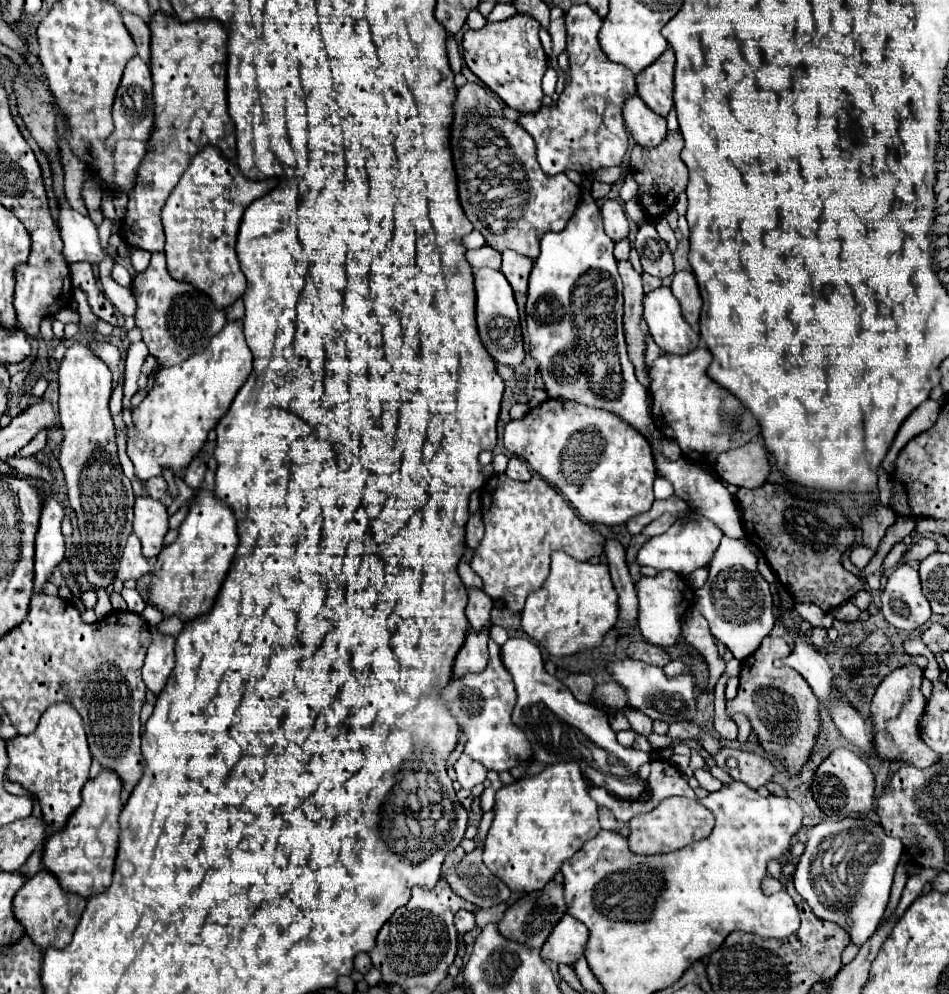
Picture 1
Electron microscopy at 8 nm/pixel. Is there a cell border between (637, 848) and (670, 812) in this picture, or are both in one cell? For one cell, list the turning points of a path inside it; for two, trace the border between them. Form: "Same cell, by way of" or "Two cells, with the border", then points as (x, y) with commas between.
Same cell, by way of (657, 833)

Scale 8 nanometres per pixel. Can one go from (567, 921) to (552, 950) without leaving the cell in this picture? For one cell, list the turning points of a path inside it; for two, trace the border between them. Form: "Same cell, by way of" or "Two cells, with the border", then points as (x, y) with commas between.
Same cell, by way of (567, 939)

